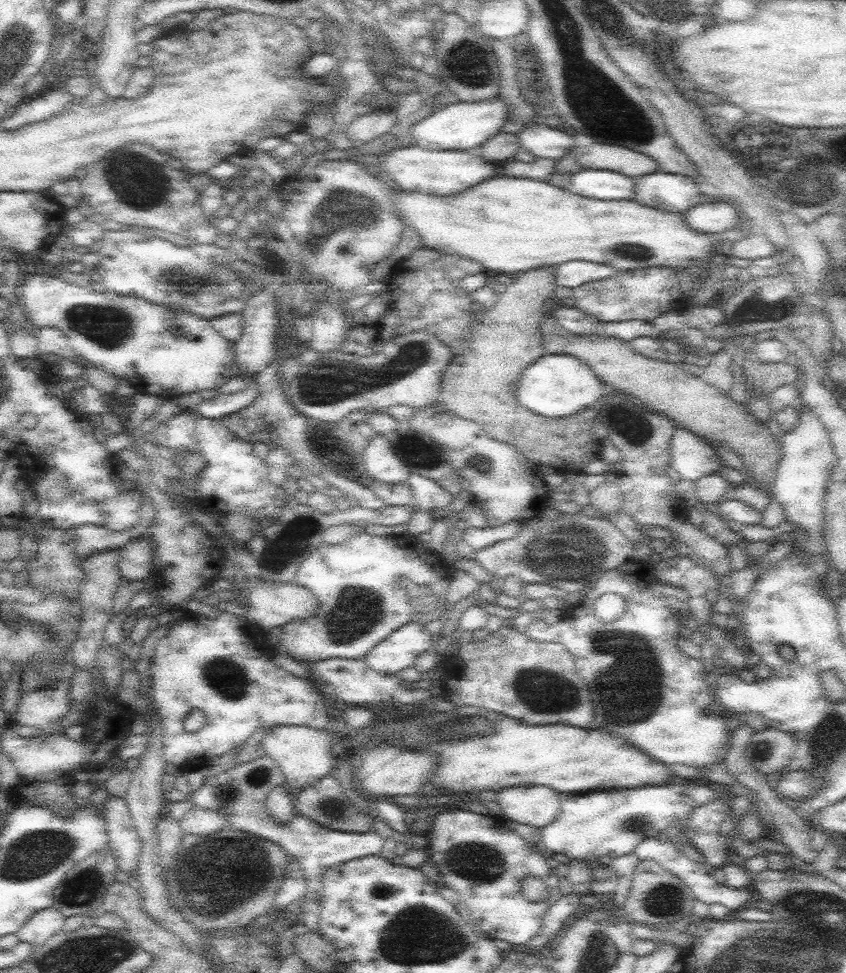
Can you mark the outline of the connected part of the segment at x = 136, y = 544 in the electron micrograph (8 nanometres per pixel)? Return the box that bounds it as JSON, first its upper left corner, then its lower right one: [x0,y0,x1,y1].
[118,534,157,583]

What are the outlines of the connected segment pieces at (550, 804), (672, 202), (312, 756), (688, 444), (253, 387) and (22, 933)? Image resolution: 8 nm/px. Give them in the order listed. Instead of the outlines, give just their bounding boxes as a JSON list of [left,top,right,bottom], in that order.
[[496,786,561,830],[633,172,702,213],[261,726,337,795],[669,426,722,482],[197,381,258,419],[17,907,67,947]]

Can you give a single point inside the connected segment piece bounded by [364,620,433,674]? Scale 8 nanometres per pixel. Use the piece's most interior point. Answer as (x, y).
(398, 650)

